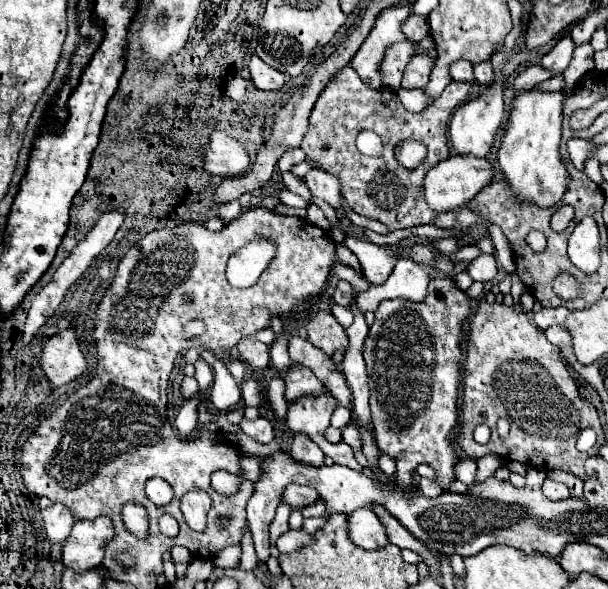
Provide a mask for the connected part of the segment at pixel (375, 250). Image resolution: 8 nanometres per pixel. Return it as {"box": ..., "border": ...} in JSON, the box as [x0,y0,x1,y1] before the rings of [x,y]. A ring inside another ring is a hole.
{"box":[343,236,401,284],"border":[[[353,236],[343,242],[361,262],[365,278],[369,284],[383,284],[389,278],[389,272],[395,266],[395,256],[401,248],[383,248],[373,242],[361,242]]]}

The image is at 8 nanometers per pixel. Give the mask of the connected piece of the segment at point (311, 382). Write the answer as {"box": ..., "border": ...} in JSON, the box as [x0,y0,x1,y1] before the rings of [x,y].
{"box":[283,364,325,402],"border":[[[293,364],[289,368],[289,372],[283,374],[283,380],[285,380],[285,398],[289,402],[293,400],[299,400],[299,398],[305,398],[305,396],[319,396],[325,386],[317,380],[317,376],[305,368],[305,366],[299,366],[299,364]]]}

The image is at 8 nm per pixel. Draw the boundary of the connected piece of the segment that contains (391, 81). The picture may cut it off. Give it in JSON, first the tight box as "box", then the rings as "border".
{"box":[381,40,415,90],"border":[[[411,40],[397,42],[385,52],[385,58],[381,62],[381,72],[383,72],[383,84],[385,86],[389,86],[393,90],[399,90],[403,70],[407,68],[413,54],[415,54],[415,42],[411,42]]]}

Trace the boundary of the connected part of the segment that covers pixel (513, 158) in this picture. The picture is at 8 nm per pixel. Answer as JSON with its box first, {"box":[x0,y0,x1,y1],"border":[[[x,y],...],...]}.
{"box":[497,88,571,208],"border":[[[535,88],[517,96],[511,104],[509,126],[505,130],[505,136],[501,138],[497,160],[509,182],[511,192],[515,192],[515,198],[521,204],[551,208],[559,204],[567,192],[571,176],[563,160],[559,158],[561,110],[561,92],[539,92]]]}

